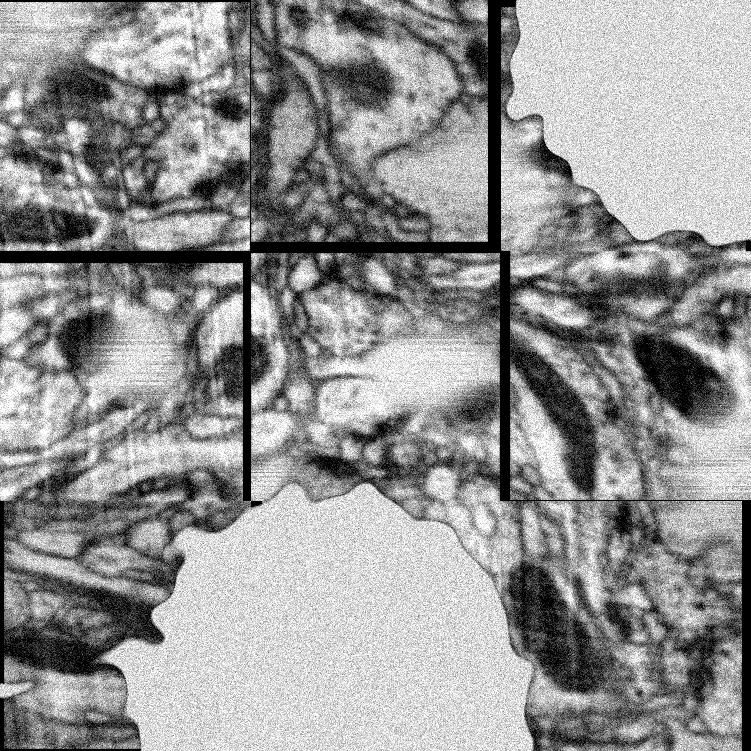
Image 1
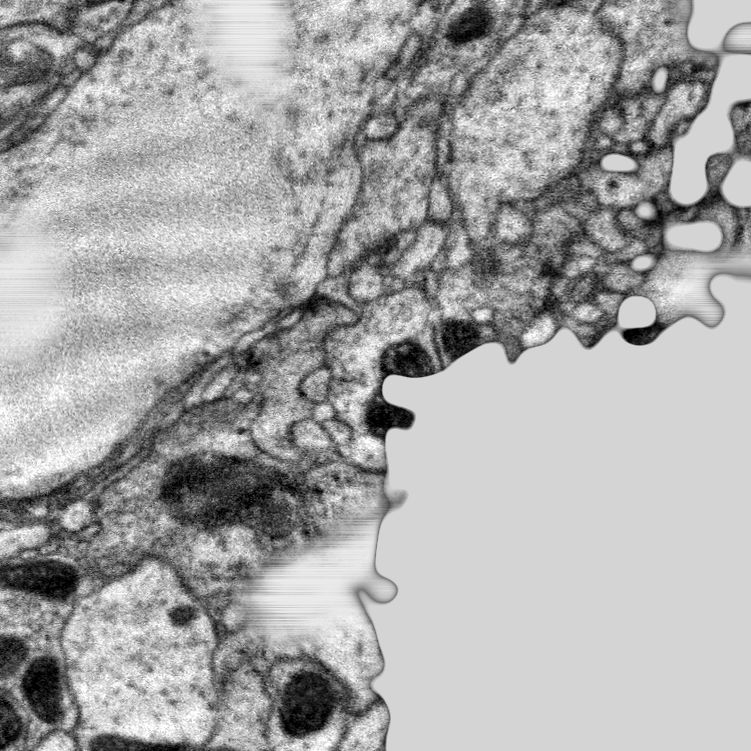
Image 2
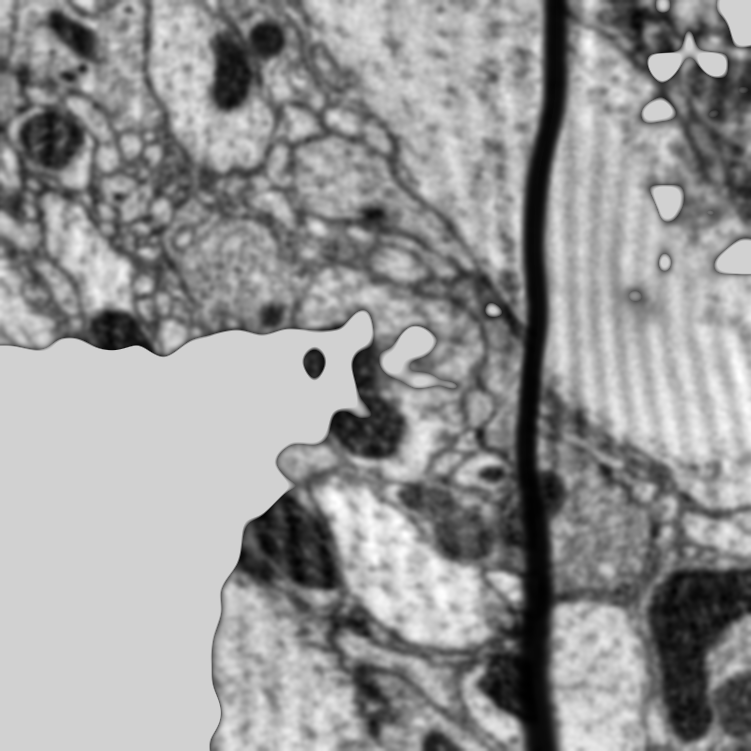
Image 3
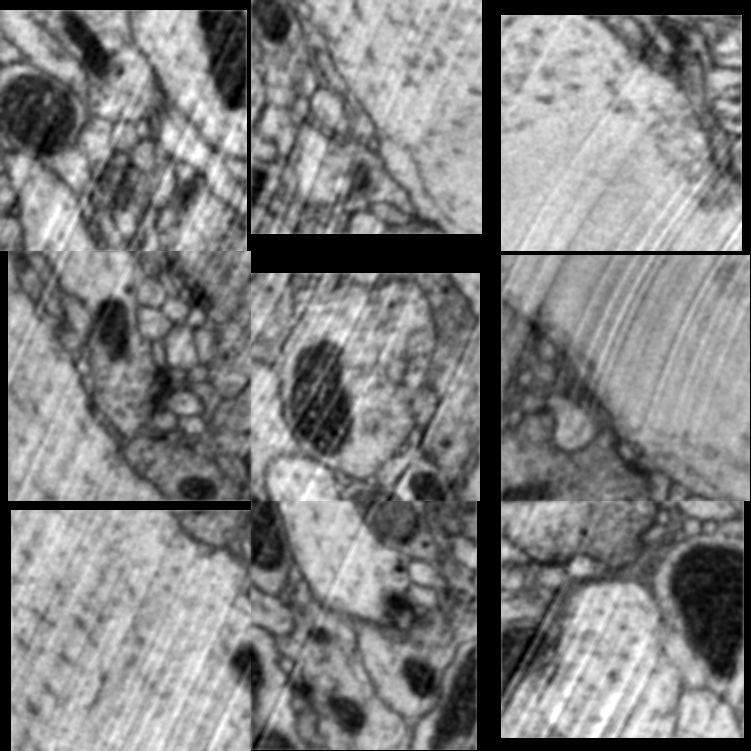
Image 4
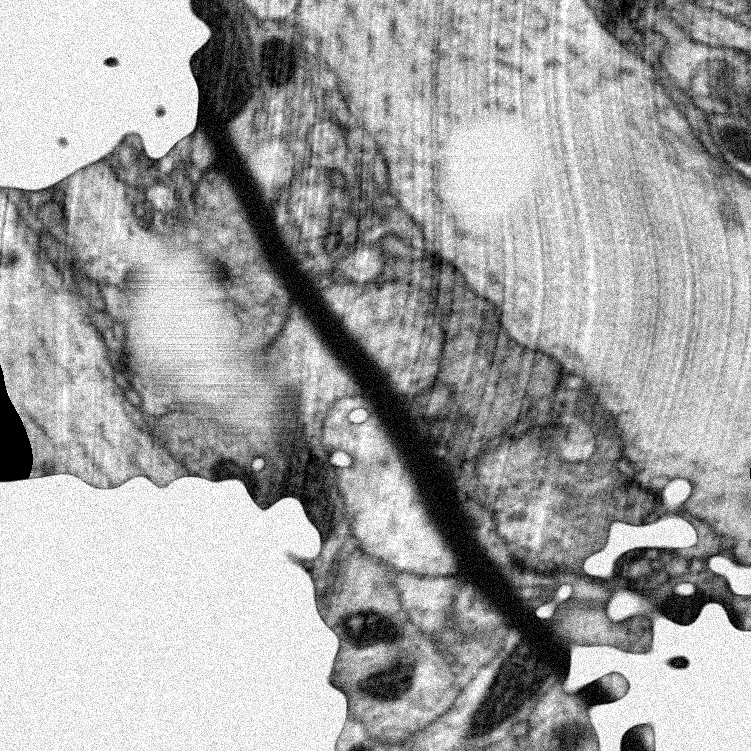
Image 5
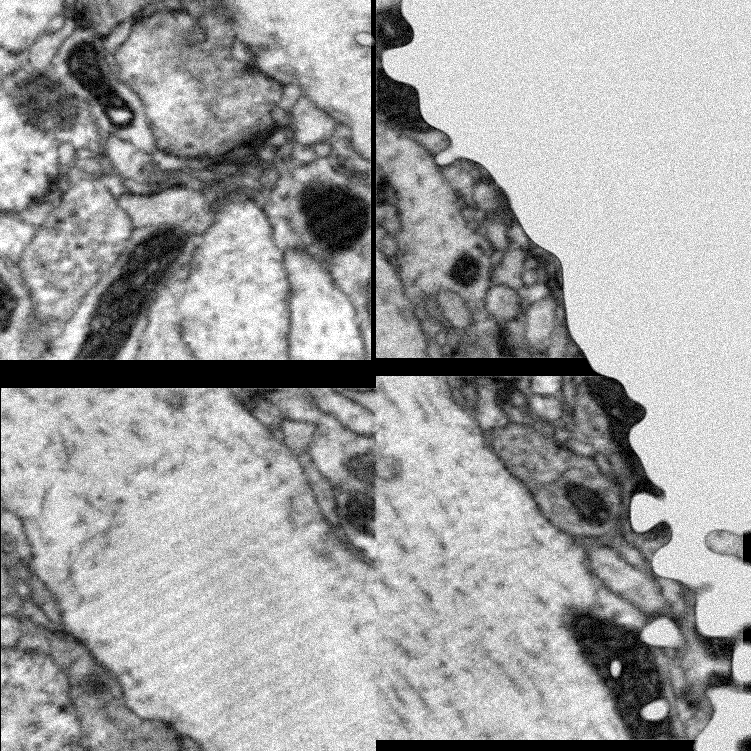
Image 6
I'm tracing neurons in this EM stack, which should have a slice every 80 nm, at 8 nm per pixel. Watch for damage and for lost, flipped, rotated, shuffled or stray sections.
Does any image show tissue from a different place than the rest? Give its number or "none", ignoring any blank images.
1

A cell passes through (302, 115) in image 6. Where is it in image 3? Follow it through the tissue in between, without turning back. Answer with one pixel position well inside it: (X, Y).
(696, 527)

